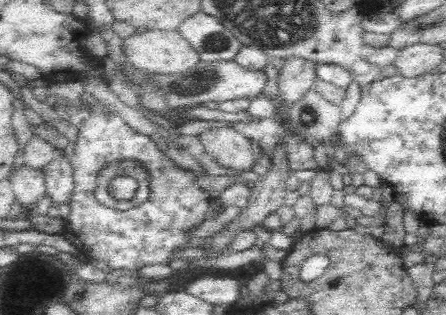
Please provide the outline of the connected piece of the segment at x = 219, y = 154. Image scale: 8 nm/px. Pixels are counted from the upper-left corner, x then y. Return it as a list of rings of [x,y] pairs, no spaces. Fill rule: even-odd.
[[[209,127],[196,136],[203,144],[207,158],[215,165],[232,168],[232,170],[251,170],[255,153],[253,153],[248,139],[234,127]]]

